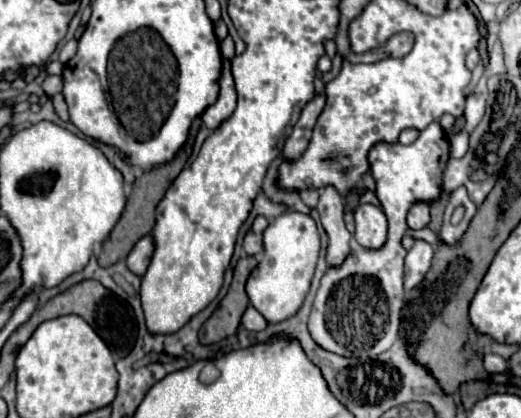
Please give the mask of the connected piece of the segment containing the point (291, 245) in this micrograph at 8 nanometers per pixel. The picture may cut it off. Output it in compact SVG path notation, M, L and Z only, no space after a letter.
M282 213L280 217L274 219L274 223L268 225L268 229L264 231L262 259L250 273L246 283L246 293L252 305L266 317L266 321L280 323L292 317L300 309L310 289L318 251L320 251L320 237L316 223L310 215Z

